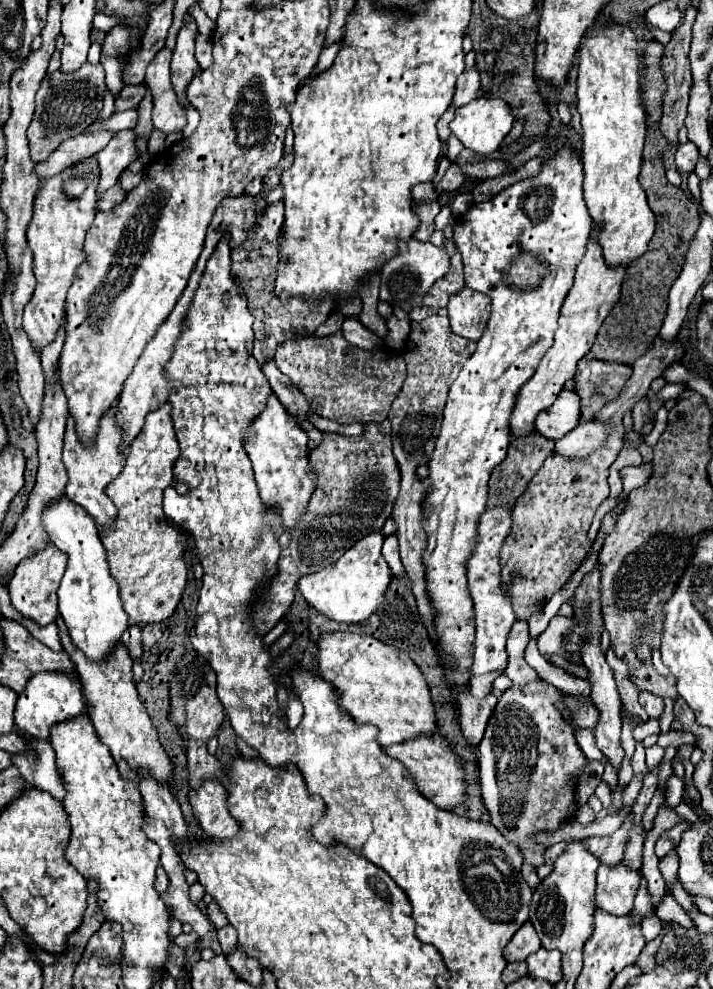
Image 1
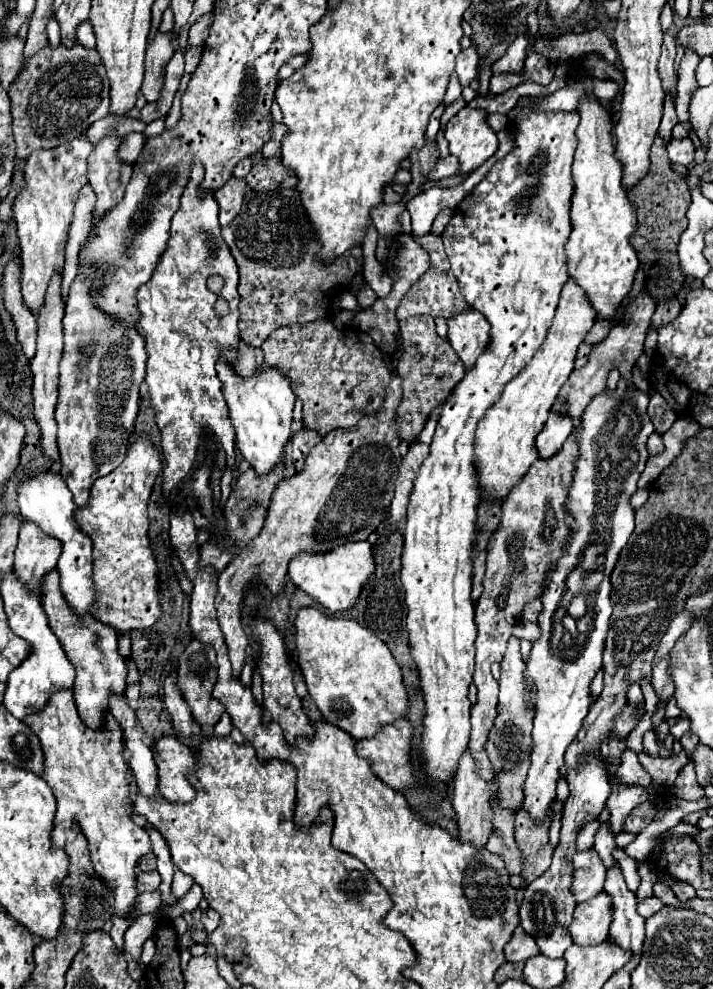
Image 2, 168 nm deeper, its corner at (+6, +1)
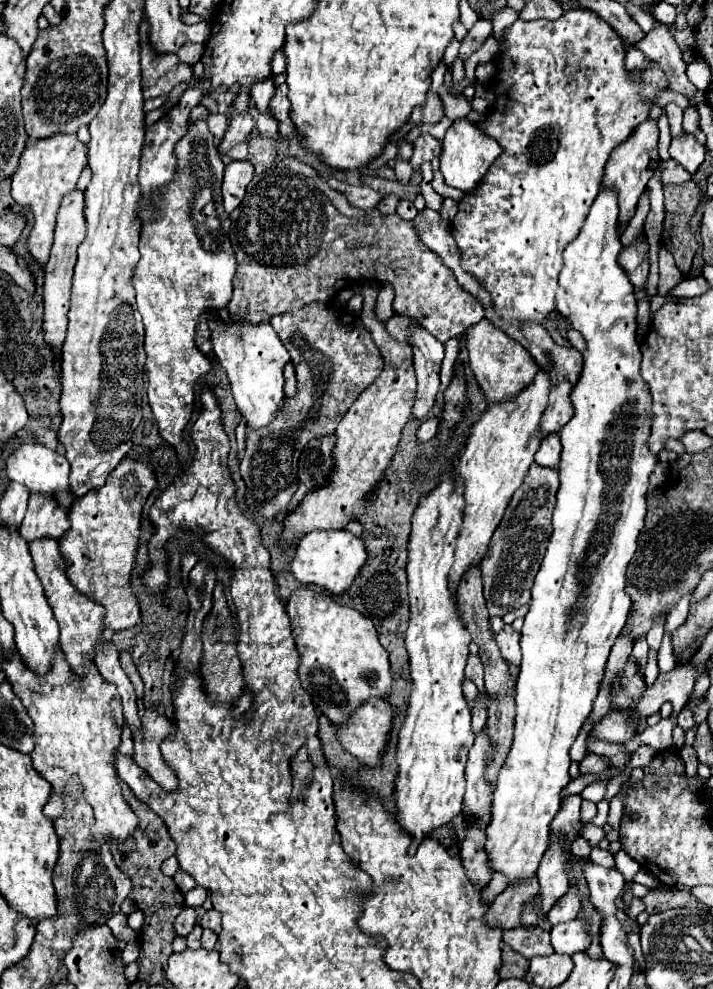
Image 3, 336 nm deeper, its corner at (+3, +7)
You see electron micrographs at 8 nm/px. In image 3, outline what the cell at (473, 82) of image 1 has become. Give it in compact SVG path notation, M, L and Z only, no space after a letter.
M478 19L460 45L460 59L466 61L474 51L478 51L490 33L492 33L492 23L486 19Z

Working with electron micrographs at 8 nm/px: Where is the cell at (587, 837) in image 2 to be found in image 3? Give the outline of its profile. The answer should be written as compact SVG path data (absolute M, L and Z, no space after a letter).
M582 836L578 837L571 845L571 853L575 857L589 857L590 852L591 847L589 846L587 840Z

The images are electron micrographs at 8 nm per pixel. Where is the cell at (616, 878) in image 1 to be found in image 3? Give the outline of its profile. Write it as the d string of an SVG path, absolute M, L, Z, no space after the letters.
M580 917L560 923L560 925L554 925L550 931L554 951L564 953L564 955L572 955L576 951L586 951L592 943L592 937L586 931L586 925L588 923Z

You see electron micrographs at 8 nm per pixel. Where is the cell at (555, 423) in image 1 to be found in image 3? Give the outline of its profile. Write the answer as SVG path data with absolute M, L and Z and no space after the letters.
M552 433L542 441L542 445L536 453L536 463L542 467L556 467L560 463L560 453L562 453L560 435Z

